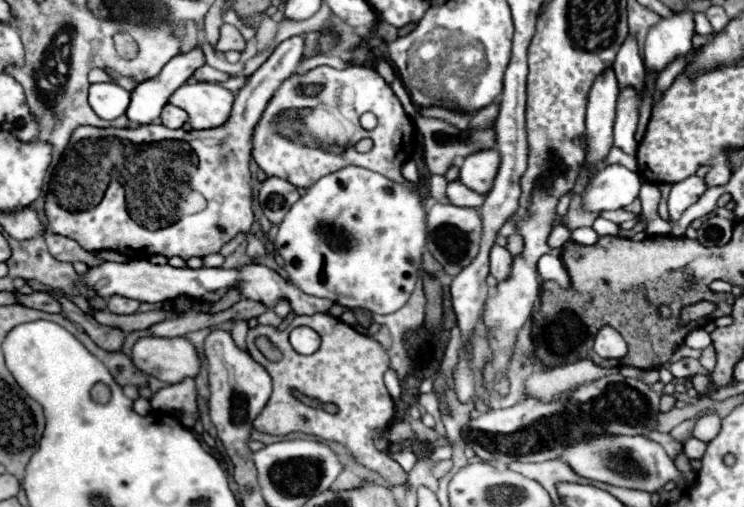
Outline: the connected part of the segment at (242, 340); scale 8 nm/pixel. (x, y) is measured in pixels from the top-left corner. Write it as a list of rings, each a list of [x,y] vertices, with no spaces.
[[[232,320],[234,328],[232,328],[232,338],[236,340],[236,344],[240,348],[246,348],[246,332],[248,332],[248,322],[246,320]]]

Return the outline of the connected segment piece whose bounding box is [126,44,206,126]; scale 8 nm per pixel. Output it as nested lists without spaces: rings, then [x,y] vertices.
[[[198,44],[190,52],[176,54],[156,78],[140,82],[132,92],[132,102],[126,112],[132,126],[154,122],[168,102],[168,96],[204,64],[204,52]]]

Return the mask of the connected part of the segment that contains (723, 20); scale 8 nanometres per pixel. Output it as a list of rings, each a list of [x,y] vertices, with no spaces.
[[[710,6],[708,10],[706,10],[706,16],[708,16],[708,20],[710,20],[710,24],[714,26],[714,32],[720,32],[720,30],[724,30],[724,26],[728,24],[728,16],[726,16],[726,12],[724,12],[724,8],[722,6]]]

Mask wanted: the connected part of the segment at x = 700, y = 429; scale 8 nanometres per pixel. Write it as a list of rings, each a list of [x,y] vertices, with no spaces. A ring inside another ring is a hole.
[[[706,414],[702,418],[698,418],[698,422],[692,430],[692,436],[698,440],[704,440],[704,442],[710,442],[716,438],[720,429],[721,418],[718,418],[716,414]]]

